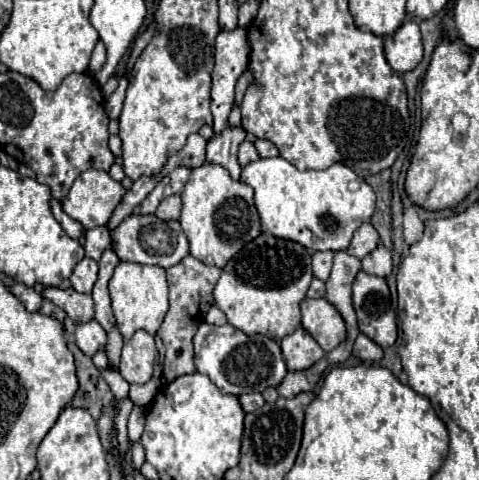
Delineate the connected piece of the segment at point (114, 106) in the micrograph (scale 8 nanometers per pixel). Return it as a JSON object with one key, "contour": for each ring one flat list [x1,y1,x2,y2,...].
{"contour":[[123,74,120,78,118,88,105,102,106,112,110,120,118,119,120,116,128,83,129,80]]}

